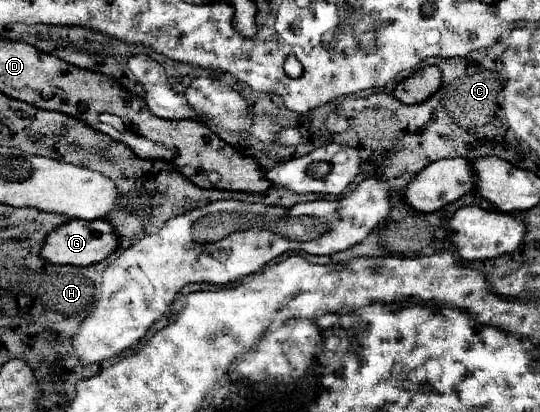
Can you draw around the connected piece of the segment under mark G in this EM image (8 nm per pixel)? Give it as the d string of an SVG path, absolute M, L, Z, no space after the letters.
M68 220L58 230L52 230L42 246L42 258L52 264L70 264L70 266L92 266L102 262L118 248L118 234L108 220Z

